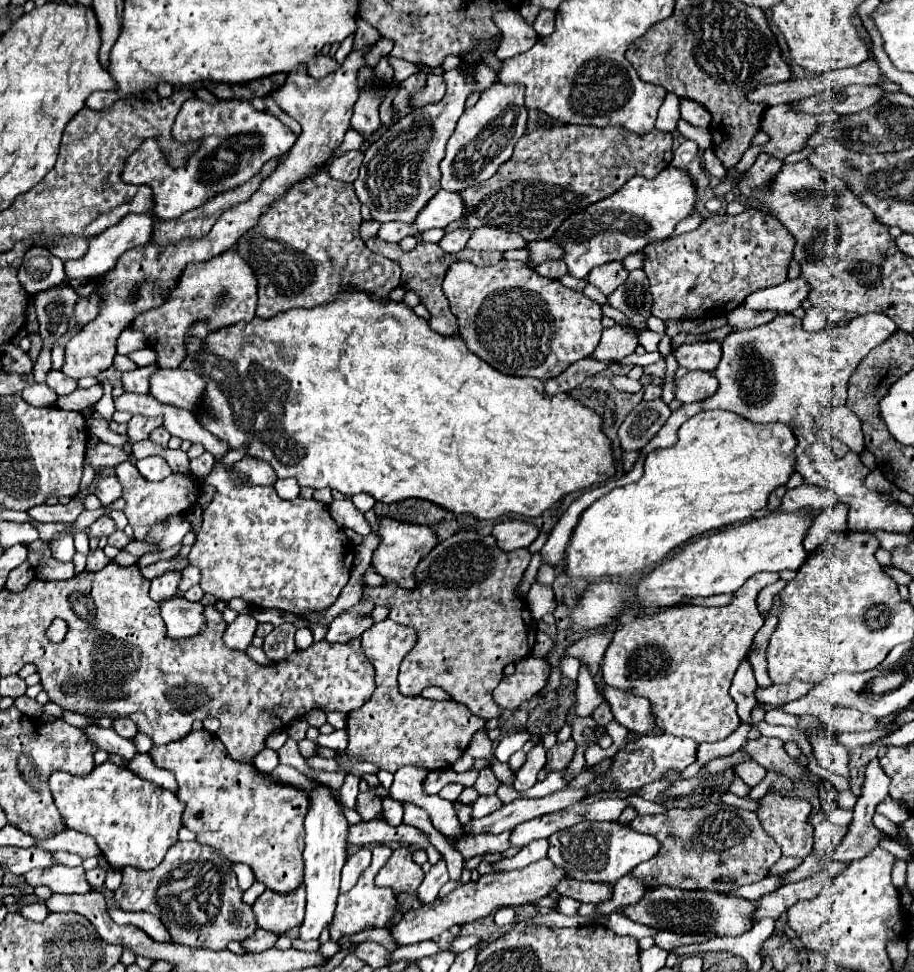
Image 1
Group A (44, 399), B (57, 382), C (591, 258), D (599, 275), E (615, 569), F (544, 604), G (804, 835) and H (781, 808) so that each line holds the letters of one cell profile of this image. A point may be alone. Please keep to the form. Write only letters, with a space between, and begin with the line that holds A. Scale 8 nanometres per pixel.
A
B
C
D
E
F
G H

